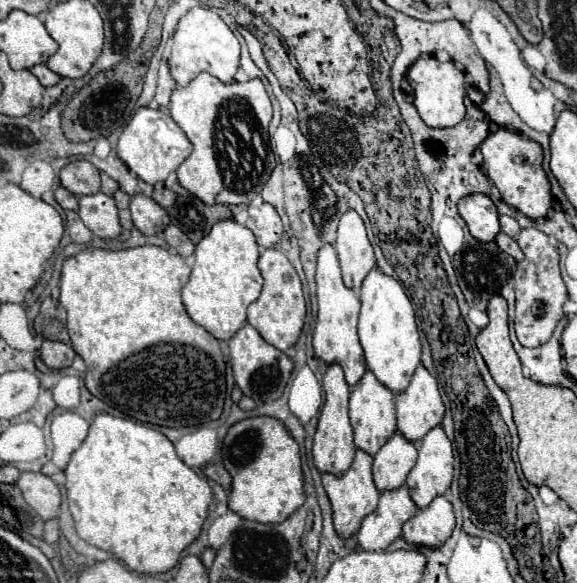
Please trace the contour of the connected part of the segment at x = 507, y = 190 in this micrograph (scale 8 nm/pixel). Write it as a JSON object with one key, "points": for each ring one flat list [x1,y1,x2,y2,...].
{"points":[[499,128,481,144,481,152,483,152,483,168,489,180,497,186,497,190,501,192,501,198,509,206,517,208,519,212,523,212,533,220,543,218,549,212,553,204,553,194,551,194,549,178,541,166,543,164,541,144,525,138,519,132]]}

